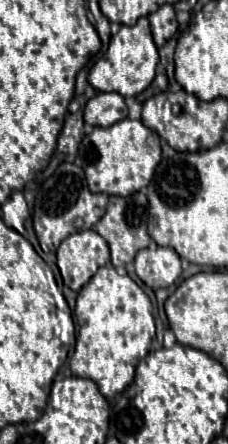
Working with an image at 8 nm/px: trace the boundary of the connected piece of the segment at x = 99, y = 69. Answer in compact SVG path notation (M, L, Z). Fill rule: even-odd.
M142 17L132 27L128 25L120 27L120 31L110 39L106 55L100 57L90 69L88 81L96 91L104 91L104 93L114 91L120 93L122 97L134 97L152 83L156 75L156 67L158 67L158 49L150 33L150 23L146 17Z

